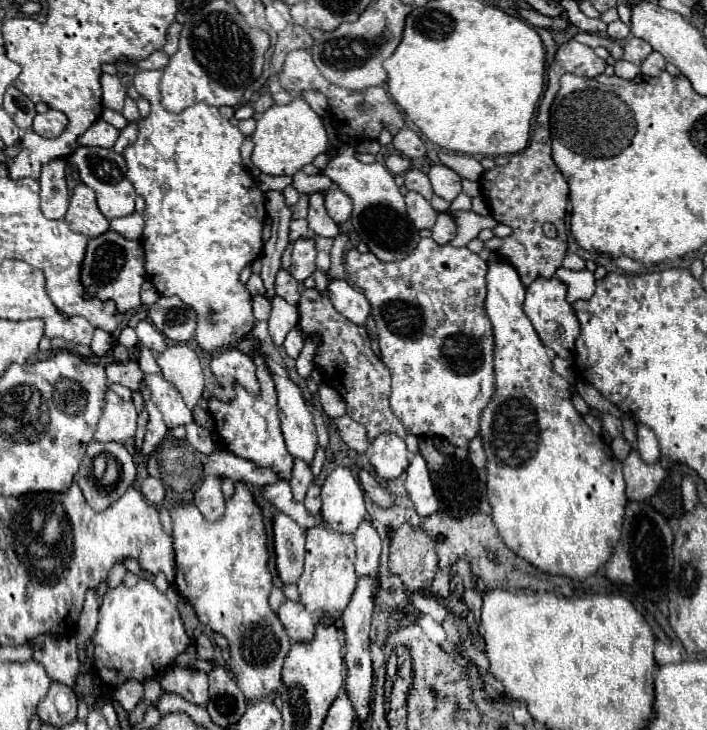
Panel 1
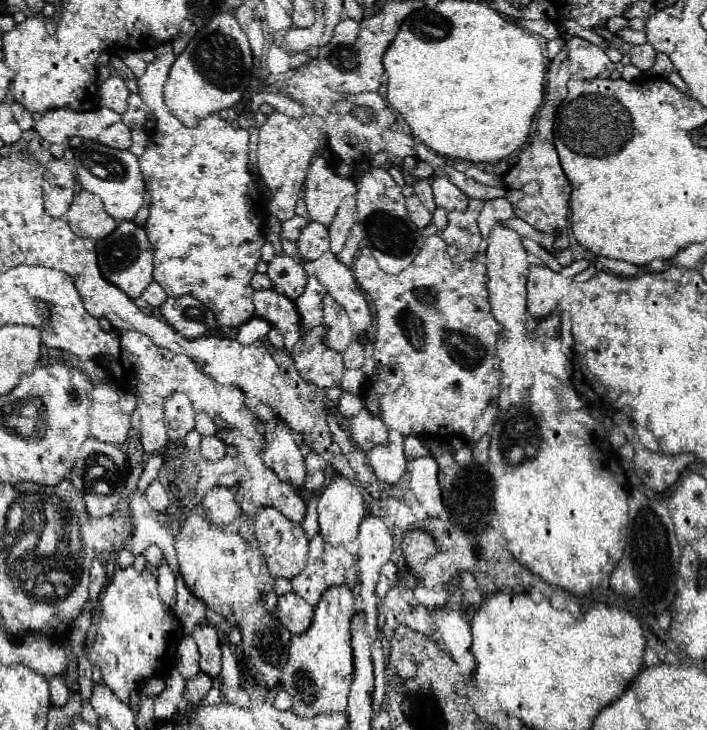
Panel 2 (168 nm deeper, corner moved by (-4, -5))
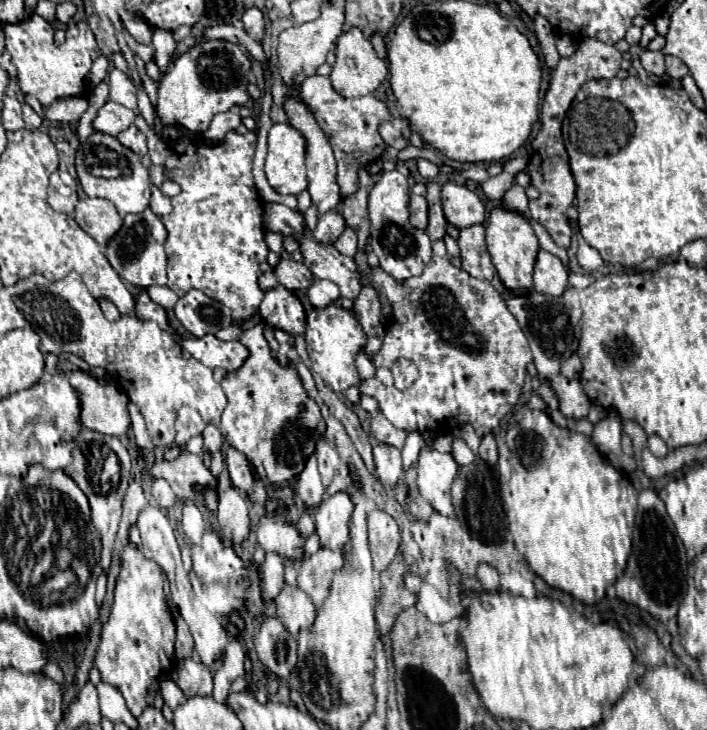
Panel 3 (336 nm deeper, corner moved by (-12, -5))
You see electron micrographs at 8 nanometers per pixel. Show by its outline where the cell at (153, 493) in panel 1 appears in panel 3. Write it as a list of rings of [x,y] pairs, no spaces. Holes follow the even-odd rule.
[[[156,479],[156,481],[152,483],[152,487],[150,487],[150,493],[152,493],[154,501],[156,501],[162,509],[168,509],[168,507],[176,501],[174,491],[170,489],[168,481],[164,481],[164,479]]]

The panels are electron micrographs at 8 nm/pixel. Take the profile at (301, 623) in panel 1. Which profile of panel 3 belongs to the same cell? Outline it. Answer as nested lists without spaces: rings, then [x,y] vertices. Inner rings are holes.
[[[284,583],[274,603],[276,603],[278,619],[294,637],[298,635],[300,629],[308,629],[316,617],[316,607],[312,599],[298,587]]]

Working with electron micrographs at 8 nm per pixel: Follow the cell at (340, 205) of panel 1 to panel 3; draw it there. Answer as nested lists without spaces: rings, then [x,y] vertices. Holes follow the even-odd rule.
[[[346,229],[340,237],[338,237],[338,241],[334,243],[334,247],[340,251],[340,253],[344,253],[346,257],[354,257],[354,253],[356,253],[356,233],[354,233],[354,229]]]

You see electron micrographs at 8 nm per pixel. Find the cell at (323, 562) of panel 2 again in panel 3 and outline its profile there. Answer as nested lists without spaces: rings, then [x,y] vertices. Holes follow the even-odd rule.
[[[320,549],[318,553],[302,561],[298,571],[298,587],[310,595],[316,607],[320,607],[322,601],[328,597],[332,573],[340,569],[342,563],[342,551],[330,549]]]

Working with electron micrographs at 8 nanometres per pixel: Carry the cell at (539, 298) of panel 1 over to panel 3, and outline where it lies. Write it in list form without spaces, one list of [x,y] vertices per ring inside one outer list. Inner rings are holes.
[[[540,249],[534,265],[534,289],[544,295],[560,297],[566,287],[568,287],[568,269],[564,267],[564,263],[556,255]]]

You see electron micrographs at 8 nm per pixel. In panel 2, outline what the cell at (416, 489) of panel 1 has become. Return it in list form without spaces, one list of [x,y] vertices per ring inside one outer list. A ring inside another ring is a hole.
[[[430,455],[410,459],[408,473],[410,473],[410,491],[422,503],[426,515],[438,517],[442,511],[442,501],[440,501],[440,487],[436,481],[436,473],[438,473],[436,459]]]

